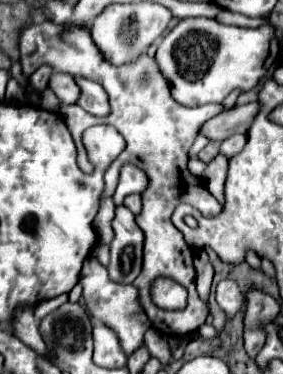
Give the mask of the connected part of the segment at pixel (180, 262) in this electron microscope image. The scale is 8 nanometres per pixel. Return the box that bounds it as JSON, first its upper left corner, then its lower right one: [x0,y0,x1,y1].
[21,21,225,335]

